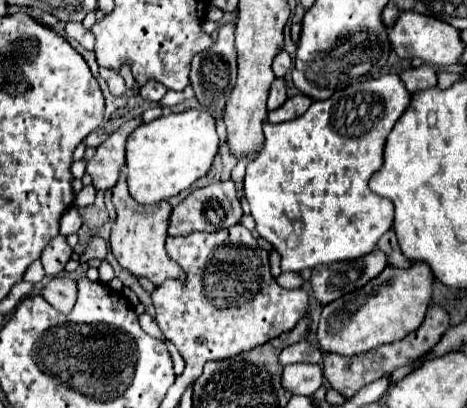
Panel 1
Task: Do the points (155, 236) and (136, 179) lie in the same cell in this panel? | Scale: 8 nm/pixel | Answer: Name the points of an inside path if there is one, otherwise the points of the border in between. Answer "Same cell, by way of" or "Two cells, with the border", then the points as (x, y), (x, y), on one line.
Two cells, with the border (124, 170), (126, 172), (129, 193), (135, 201), (138, 201), (143, 205), (152, 205), (162, 200), (170, 200)

